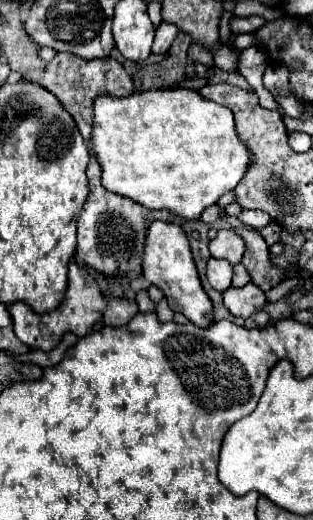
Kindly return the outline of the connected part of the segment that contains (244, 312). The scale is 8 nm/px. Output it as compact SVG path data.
M246 284L242 288L228 288L224 292L224 306L242 318L250 318L256 310L266 304L266 294L256 284Z

